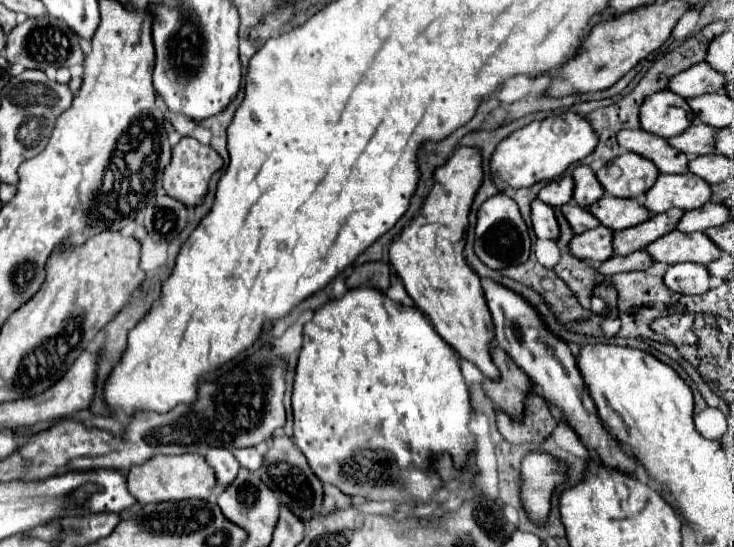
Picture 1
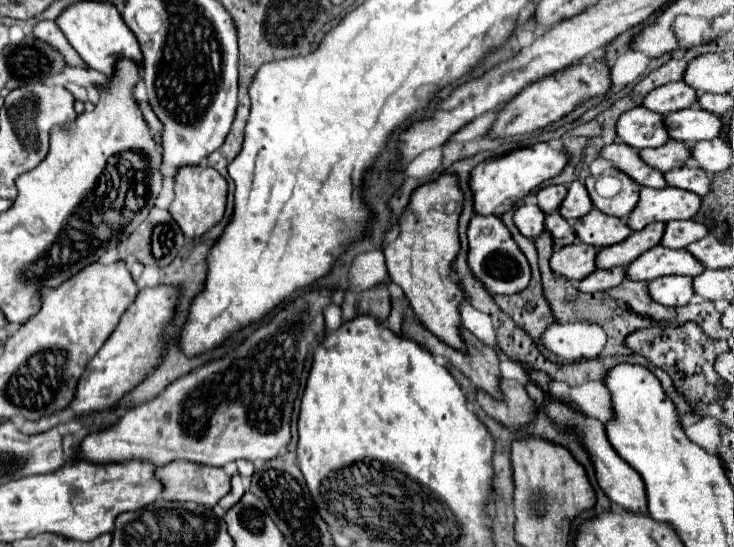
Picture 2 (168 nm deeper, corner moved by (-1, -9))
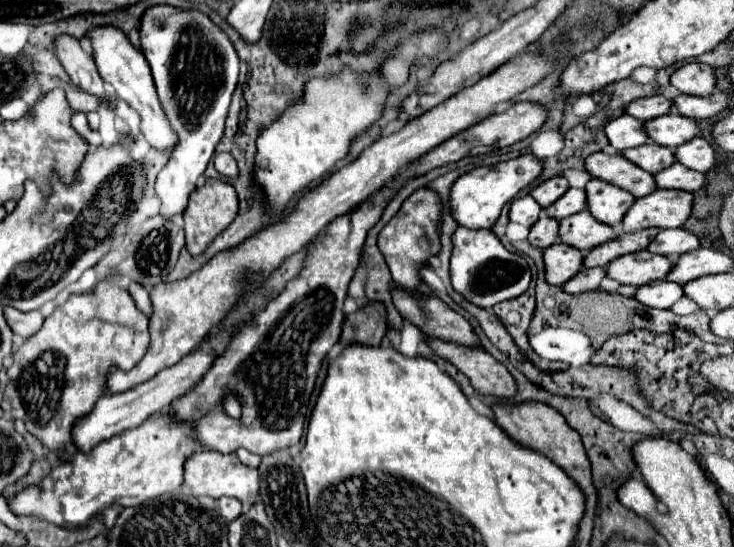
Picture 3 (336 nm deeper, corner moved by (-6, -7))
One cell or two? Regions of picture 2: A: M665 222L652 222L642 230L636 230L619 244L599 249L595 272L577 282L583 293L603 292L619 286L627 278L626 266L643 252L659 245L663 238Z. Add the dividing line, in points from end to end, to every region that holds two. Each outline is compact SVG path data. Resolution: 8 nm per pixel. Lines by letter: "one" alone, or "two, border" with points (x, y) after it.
A: two, border (625, 267), (615, 266), (607, 269), (598, 269)

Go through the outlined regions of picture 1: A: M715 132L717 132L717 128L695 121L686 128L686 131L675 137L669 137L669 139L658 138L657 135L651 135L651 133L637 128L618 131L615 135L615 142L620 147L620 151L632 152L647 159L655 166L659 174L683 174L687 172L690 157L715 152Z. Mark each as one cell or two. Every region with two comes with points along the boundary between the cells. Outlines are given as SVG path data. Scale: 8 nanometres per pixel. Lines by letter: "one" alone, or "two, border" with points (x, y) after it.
A: two, border (667, 139), (666, 141), (672, 147), (689, 157)

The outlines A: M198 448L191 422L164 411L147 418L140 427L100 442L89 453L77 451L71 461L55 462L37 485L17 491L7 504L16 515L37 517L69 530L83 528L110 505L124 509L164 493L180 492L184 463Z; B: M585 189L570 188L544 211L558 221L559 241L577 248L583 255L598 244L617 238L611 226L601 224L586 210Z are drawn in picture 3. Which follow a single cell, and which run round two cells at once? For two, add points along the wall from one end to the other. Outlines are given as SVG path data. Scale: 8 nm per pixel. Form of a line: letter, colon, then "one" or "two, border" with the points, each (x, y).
A: one
B: two, border (585, 209), (567, 215), (558, 221)

